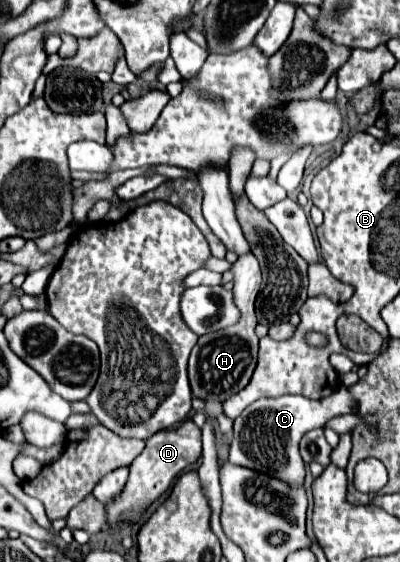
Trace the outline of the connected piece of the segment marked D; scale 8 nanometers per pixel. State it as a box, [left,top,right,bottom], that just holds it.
[107,419,201,523]

